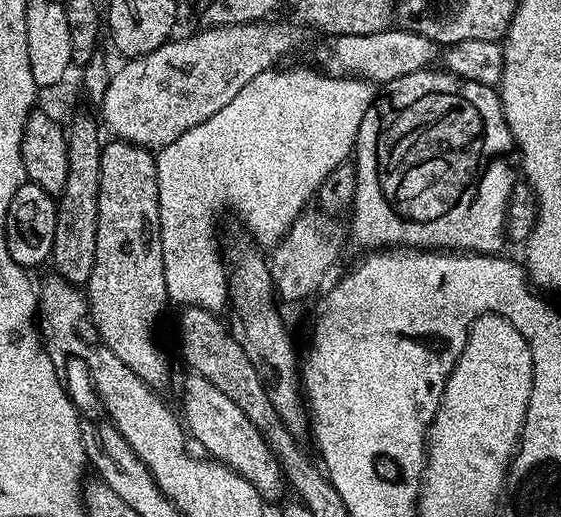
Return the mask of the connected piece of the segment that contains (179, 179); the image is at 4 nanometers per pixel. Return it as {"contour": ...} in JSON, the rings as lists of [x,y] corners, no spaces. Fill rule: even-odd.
{"contour":[[[270,69],[266,73],[256,76],[250,84],[246,84],[246,88],[242,88],[242,92],[238,92],[238,96],[234,96],[234,100],[230,100],[230,104],[226,104],[226,108],[222,108],[222,112],[214,112],[214,116],[210,116],[210,120],[190,128],[190,132],[182,132],[182,136],[178,136],[178,140],[174,140],[174,144],[164,147],[163,150],[155,155],[160,204],[162,207],[166,288],[168,289],[169,299],[173,303],[181,302],[181,307],[200,306],[203,310],[220,312],[223,306],[225,309],[226,303],[229,301],[228,281],[230,274],[226,269],[226,262],[224,266],[223,260],[220,259],[220,242],[216,239],[216,217],[227,206],[248,225],[250,233],[256,234],[257,239],[255,238],[255,241],[261,247],[271,248],[283,238],[284,233],[294,224],[296,217],[304,213],[309,203],[315,199],[322,180],[326,180],[326,176],[330,176],[330,172],[334,172],[334,168],[345,165],[353,153],[356,137],[358,136],[358,128],[362,124],[362,116],[366,116],[366,112],[370,108],[374,97],[373,83],[362,78],[332,78],[328,74],[317,72],[315,69],[312,69],[313,71],[284,69]]]}

